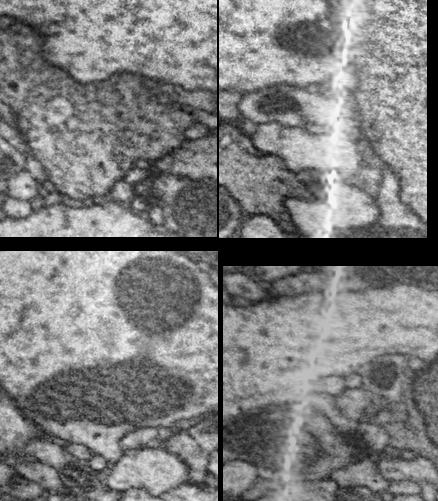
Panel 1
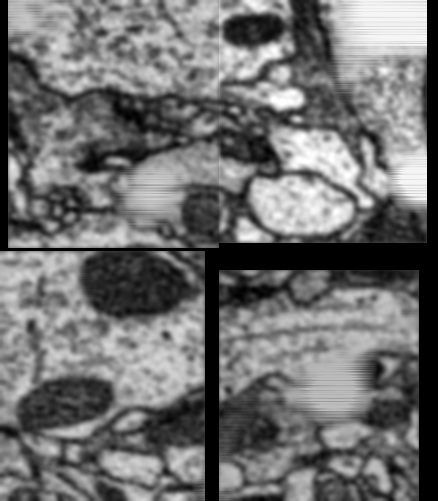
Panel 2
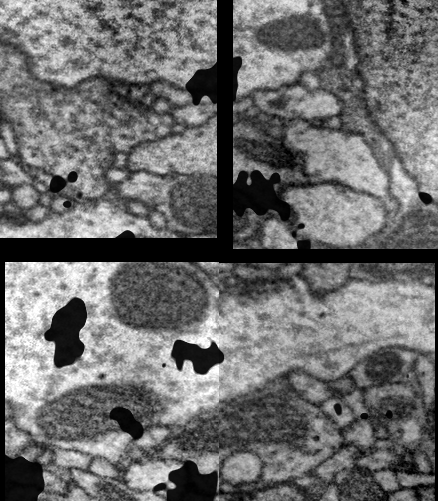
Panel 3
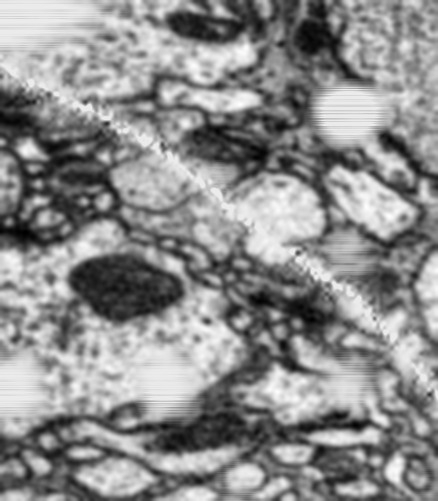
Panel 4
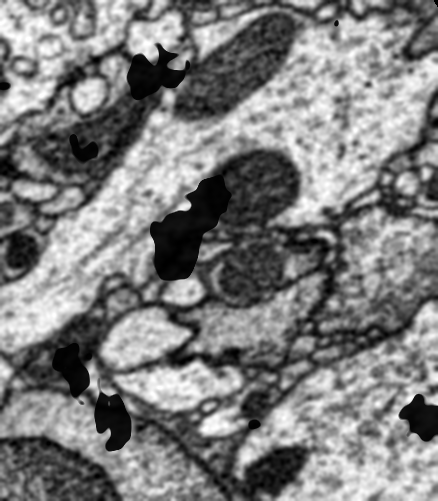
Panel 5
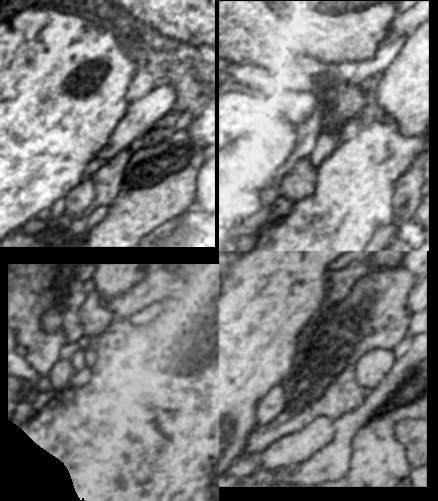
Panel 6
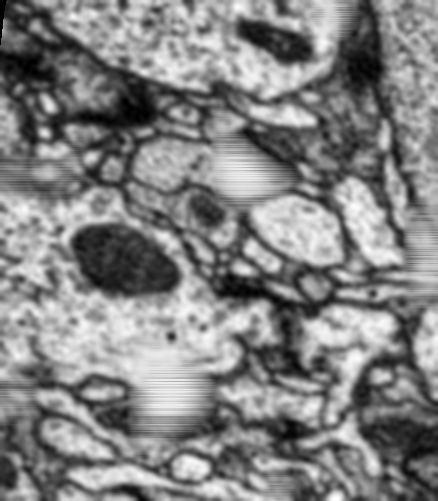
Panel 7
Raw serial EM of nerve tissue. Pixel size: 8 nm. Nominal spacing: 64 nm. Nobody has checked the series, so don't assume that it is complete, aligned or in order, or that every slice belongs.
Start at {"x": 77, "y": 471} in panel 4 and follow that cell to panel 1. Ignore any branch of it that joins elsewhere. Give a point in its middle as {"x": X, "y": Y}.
{"x": 152, "y": 468}

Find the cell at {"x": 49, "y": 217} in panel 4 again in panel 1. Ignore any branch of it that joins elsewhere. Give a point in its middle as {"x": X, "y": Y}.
{"x": 23, "y": 187}

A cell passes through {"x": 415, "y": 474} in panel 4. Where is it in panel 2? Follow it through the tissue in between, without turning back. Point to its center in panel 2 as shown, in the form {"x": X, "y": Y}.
{"x": 405, "y": 497}

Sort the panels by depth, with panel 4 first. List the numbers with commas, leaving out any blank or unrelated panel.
4, 7, 6, 2, 3, 5, 1

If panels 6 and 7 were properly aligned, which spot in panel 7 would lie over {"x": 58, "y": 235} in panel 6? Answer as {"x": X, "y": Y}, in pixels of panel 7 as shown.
{"x": 152, "y": 112}

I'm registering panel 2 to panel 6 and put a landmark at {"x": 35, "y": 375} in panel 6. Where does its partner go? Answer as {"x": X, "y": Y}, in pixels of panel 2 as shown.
{"x": 19, "y": 193}

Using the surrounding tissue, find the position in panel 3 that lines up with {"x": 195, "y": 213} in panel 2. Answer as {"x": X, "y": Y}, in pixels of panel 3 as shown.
{"x": 185, "y": 203}

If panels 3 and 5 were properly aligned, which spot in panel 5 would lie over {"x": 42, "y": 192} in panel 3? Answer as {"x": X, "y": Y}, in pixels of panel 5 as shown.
{"x": 391, "y": 196}

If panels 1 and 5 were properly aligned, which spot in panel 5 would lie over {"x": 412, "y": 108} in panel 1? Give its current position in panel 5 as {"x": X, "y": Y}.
{"x": 127, "y": 467}

